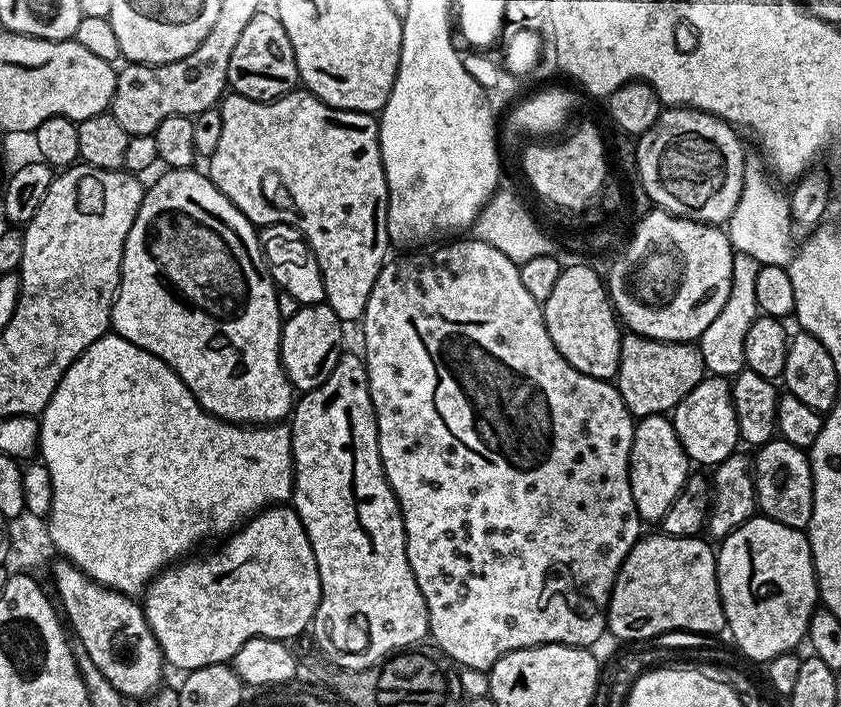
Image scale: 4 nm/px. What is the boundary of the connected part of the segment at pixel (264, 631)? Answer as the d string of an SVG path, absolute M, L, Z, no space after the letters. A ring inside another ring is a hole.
M273 506L265 508L263 512L256 513L251 520L240 525L235 532L227 537L225 548L220 548L217 552L212 552L209 556L200 556L197 560L193 558L177 562L164 569L151 584L148 585L142 596L142 607L144 616L148 619L150 630L158 642L161 654L165 661L176 668L191 670L210 666L211 664L223 664L231 661L236 651L250 638L270 638L271 640L291 641L291 636L296 636L300 631L307 629L312 623L312 615L316 613L316 607L320 601L320 575L318 574L318 562L314 558L314 550L310 546L310 538L298 518L296 509L291 506Z

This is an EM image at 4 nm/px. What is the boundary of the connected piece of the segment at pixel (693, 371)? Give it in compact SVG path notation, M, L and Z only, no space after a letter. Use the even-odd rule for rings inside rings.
M624 334L620 338L620 361L614 377L622 402L633 417L659 416L671 413L694 386L704 379L706 369L702 354L692 342L651 340L645 336Z

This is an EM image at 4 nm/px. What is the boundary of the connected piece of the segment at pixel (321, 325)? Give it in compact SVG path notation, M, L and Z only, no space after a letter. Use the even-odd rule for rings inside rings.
M326 302L303 305L294 318L283 321L280 329L280 360L293 389L301 393L309 392L330 378L330 370L334 370L342 355L340 339L344 332L340 328L343 327L338 314L334 314Z

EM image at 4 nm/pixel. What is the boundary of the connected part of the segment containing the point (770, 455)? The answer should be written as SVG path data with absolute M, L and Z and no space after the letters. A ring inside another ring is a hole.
M773 438L757 447L754 454L757 509L774 522L782 522L782 526L807 529L814 510L814 482L809 453L790 442Z

